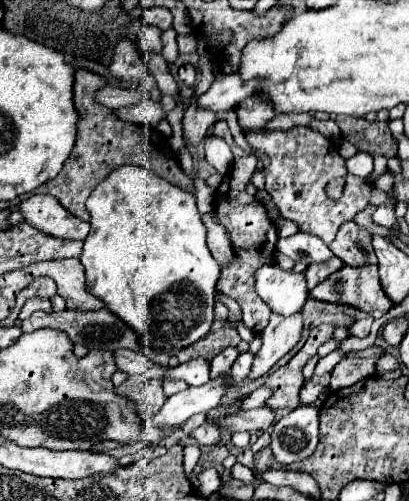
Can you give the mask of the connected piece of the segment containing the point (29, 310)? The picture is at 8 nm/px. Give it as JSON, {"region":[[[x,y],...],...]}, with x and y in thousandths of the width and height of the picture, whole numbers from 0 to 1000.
{"region":[[[73,597],[59,613],[54,613],[54,621],[49,621],[49,637],[68,637],[83,621],[112,621],[112,625],[122,625],[127,621],[127,605],[117,601],[117,597]]]}

